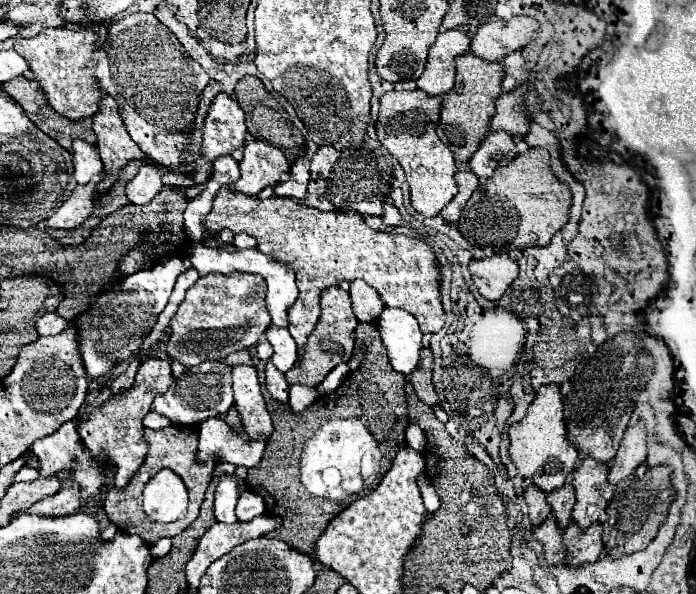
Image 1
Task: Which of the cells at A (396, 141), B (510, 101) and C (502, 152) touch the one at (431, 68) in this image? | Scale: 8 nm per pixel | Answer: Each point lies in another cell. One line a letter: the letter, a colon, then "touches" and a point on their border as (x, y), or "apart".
A: touches (428, 93)
B: apart
C: apart

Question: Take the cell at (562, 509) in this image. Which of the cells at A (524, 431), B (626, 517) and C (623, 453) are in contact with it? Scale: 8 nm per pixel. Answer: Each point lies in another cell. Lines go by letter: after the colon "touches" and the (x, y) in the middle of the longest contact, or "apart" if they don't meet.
A: touches (559, 488)
B: apart
C: apart

